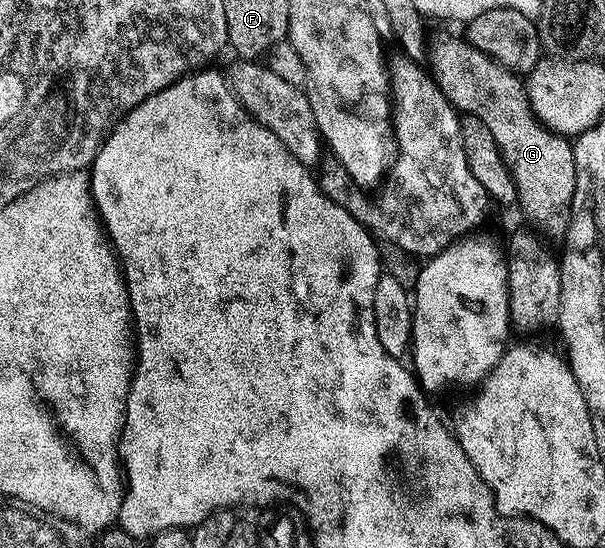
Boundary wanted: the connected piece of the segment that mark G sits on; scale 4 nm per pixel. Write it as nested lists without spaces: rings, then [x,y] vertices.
[[[445,40],[432,47],[432,73],[439,90],[456,111],[477,116],[492,133],[514,176],[517,202],[526,216],[535,218],[557,238],[562,237],[567,230],[572,188],[576,184],[574,145],[543,125],[531,106],[524,81],[512,69],[468,41],[460,42]]]

